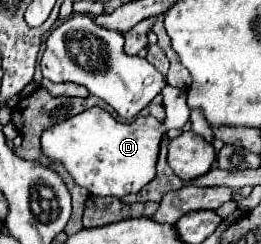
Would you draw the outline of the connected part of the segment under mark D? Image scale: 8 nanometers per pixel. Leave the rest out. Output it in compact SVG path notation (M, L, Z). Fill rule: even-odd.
M166 86L164 96L164 122L152 116L138 116L132 124L118 122L104 108L90 108L82 114L68 118L42 134L42 152L66 166L74 182L86 188L94 196L116 196L122 198L132 192L140 192L150 180L154 180L156 160L164 132L170 128L182 128L190 117L186 102L186 90Z

